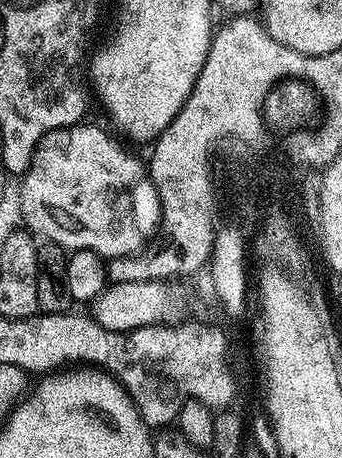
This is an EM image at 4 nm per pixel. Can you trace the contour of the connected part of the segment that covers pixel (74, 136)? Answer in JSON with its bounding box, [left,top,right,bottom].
[19,122,162,260]

